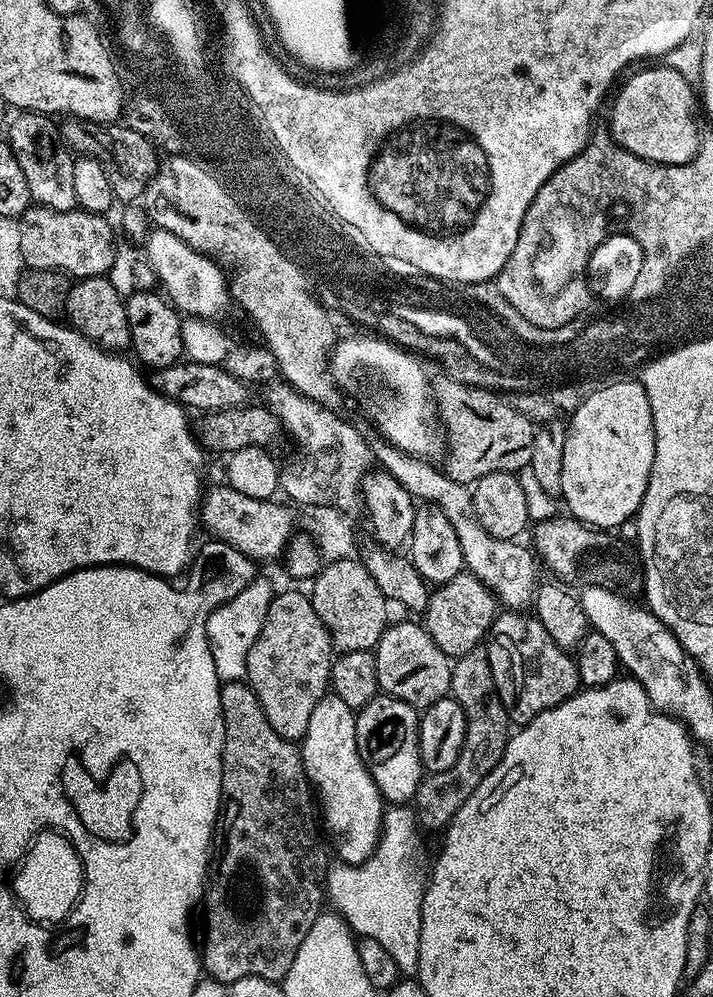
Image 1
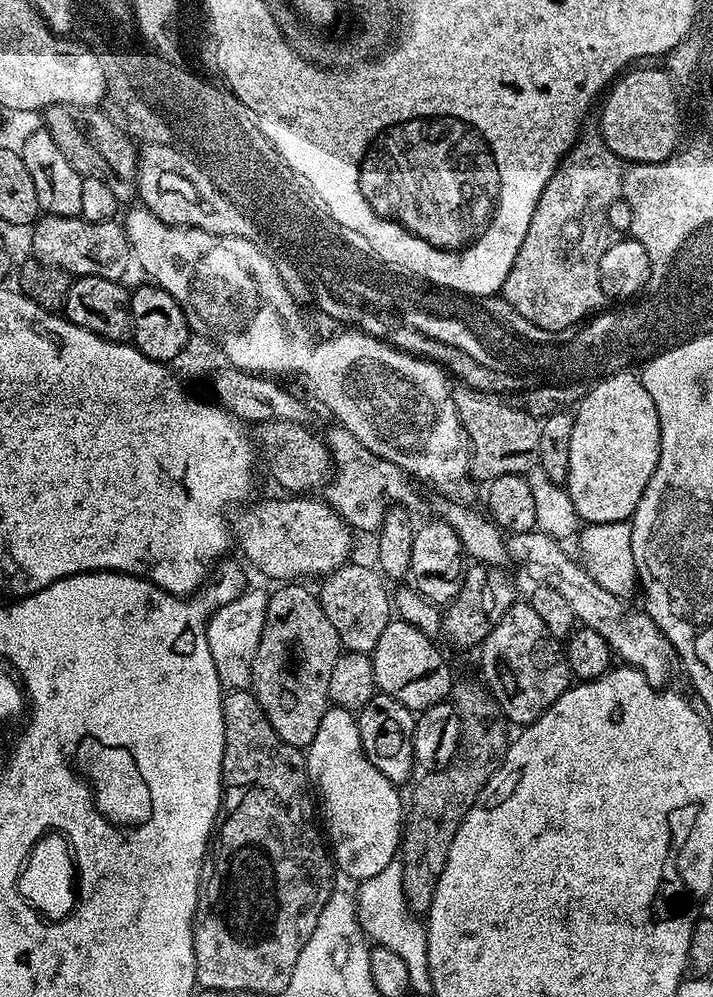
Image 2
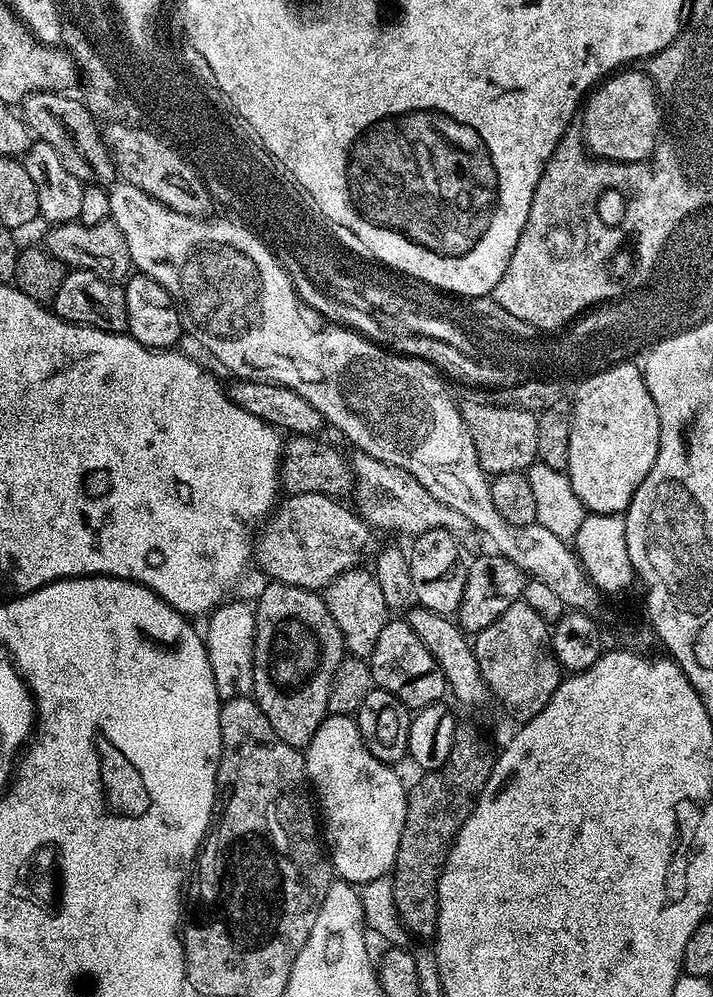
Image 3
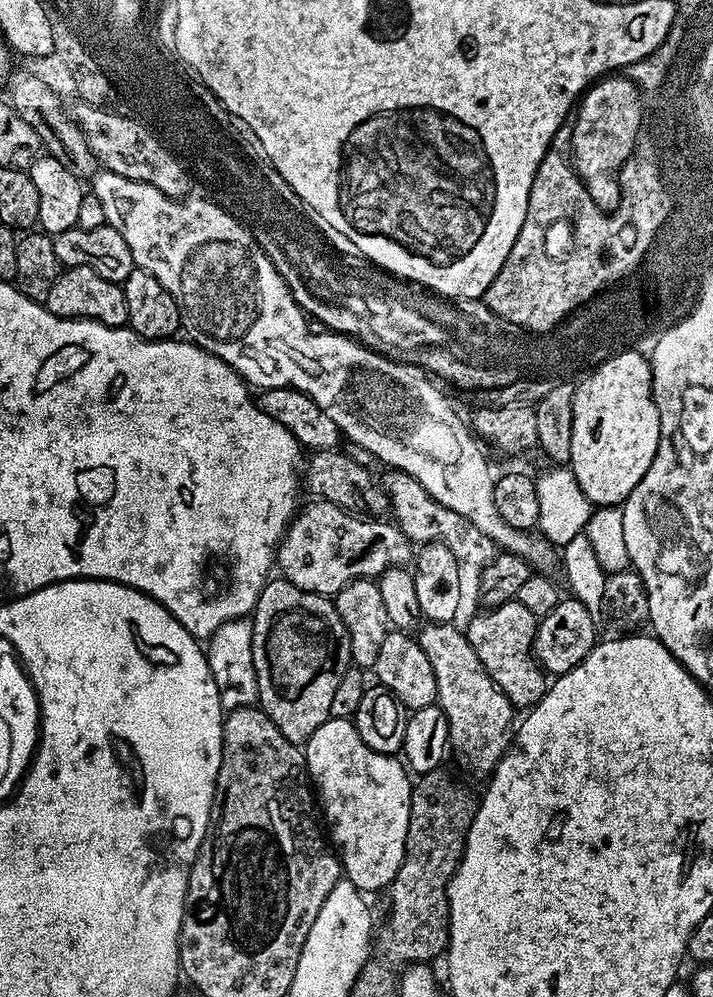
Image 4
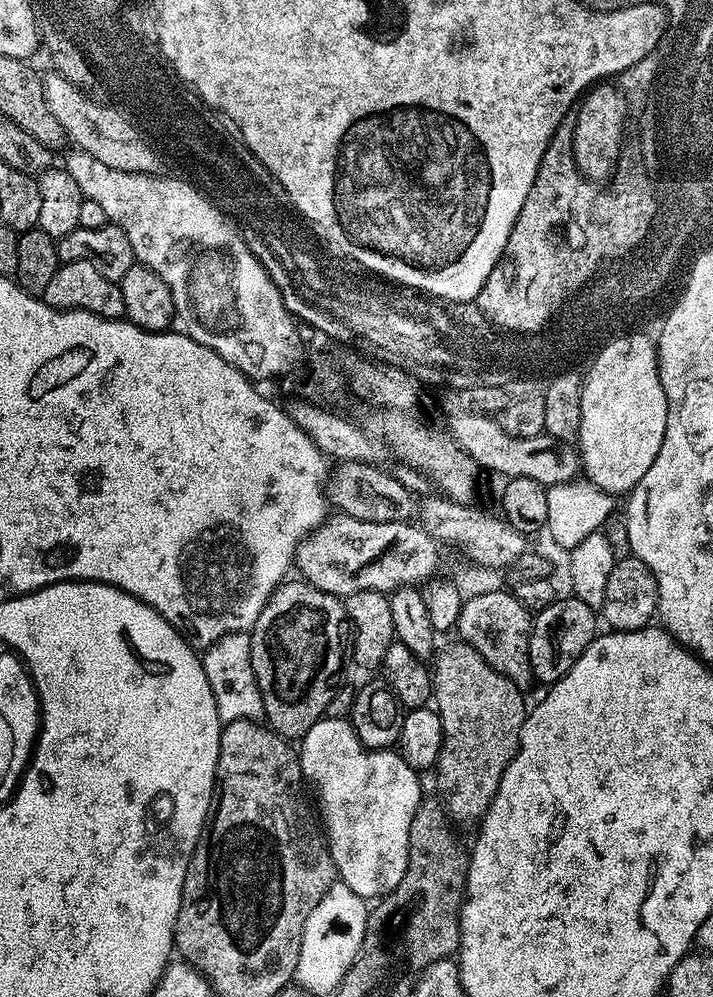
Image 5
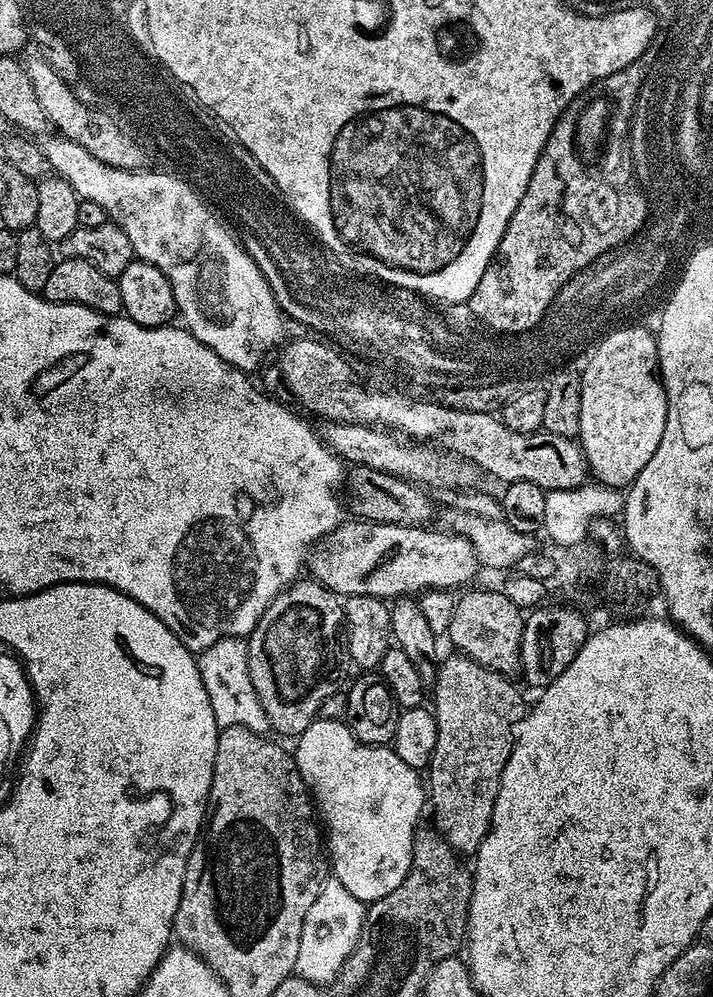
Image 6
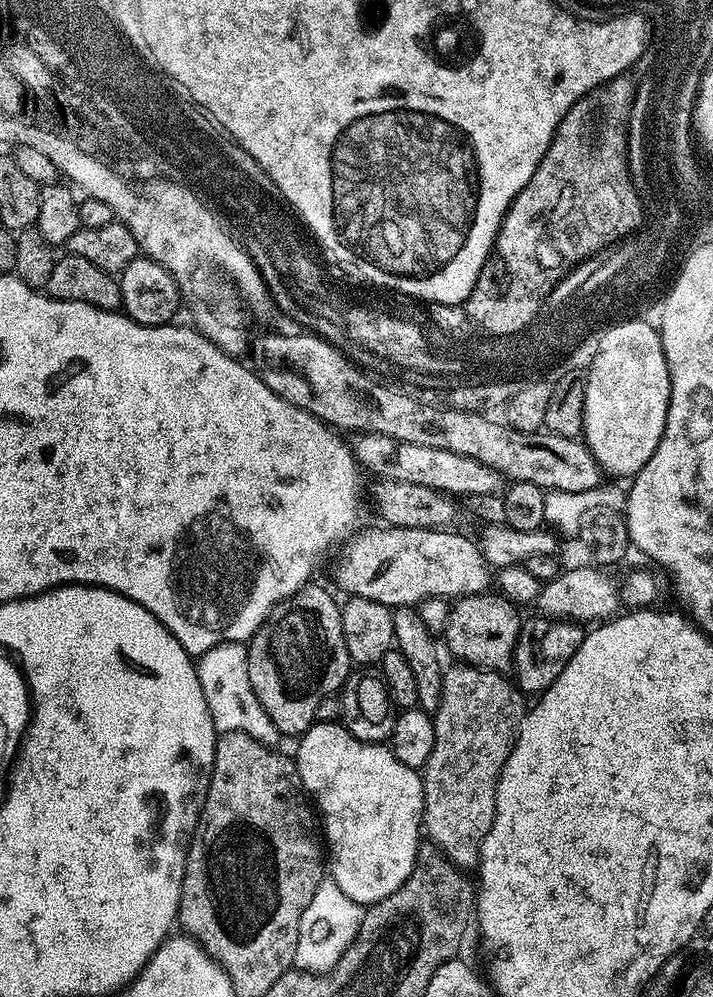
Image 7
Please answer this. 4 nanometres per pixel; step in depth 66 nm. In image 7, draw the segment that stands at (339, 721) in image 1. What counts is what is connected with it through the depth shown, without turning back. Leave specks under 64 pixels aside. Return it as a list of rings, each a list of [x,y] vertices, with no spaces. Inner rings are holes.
[[[340,722],[313,724],[299,737],[297,744],[300,745],[294,751],[296,769],[304,783],[304,791],[314,801],[322,817],[322,836],[330,857],[330,879],[349,900],[362,906],[377,904],[382,898],[394,894],[394,890],[406,882],[416,865],[416,854],[422,843],[424,814],[424,782],[421,773],[398,762],[391,747],[380,742],[365,744],[363,740],[356,740],[354,734],[350,734]]]

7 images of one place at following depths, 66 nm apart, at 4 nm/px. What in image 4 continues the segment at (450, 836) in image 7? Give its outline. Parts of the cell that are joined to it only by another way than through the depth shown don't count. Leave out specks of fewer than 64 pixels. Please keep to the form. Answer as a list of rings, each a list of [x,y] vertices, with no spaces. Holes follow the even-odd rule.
[[[428,622],[419,629],[418,639],[426,658],[430,658],[430,666],[434,666],[436,704],[446,714],[451,755],[456,755],[457,762],[470,775],[487,777],[496,771],[496,765],[509,751],[514,709],[506,694],[486,674],[486,666],[478,662],[478,654],[474,654],[467,635],[456,627],[455,623]]]

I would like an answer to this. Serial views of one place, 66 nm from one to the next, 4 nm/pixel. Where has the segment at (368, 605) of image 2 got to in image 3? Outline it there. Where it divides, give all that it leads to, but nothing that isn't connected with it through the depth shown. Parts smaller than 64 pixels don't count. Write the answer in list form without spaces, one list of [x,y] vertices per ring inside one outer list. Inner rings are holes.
[[[361,566],[338,574],[338,578],[334,578],[334,582],[322,592],[324,605],[330,610],[334,622],[338,622],[338,630],[342,630],[345,649],[351,655],[361,658],[371,657],[374,645],[378,642],[378,634],[382,634],[382,626],[386,626],[390,619],[390,609],[386,597],[382,595],[382,586],[378,586],[376,581],[376,573],[369,569],[367,572],[366,569],[367,567]]]

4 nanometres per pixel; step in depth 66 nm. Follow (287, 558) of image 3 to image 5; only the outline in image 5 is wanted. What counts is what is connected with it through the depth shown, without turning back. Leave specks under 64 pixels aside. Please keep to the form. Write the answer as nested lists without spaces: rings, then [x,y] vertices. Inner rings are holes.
[[[332,514],[300,541],[294,564],[307,583],[331,596],[346,598],[362,590],[391,594],[395,588],[419,585],[435,573],[440,560],[436,548],[437,541],[412,522],[362,522]]]

